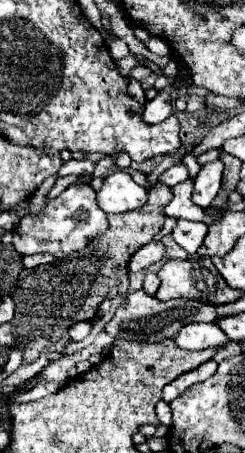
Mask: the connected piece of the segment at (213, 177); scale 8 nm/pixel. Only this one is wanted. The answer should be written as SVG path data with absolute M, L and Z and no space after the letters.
M212 161L212 163L206 163L202 165L198 177L194 179L194 193L192 193L192 199L196 205L200 205L202 209L210 207L218 189L220 189L220 183L222 183L222 161Z

